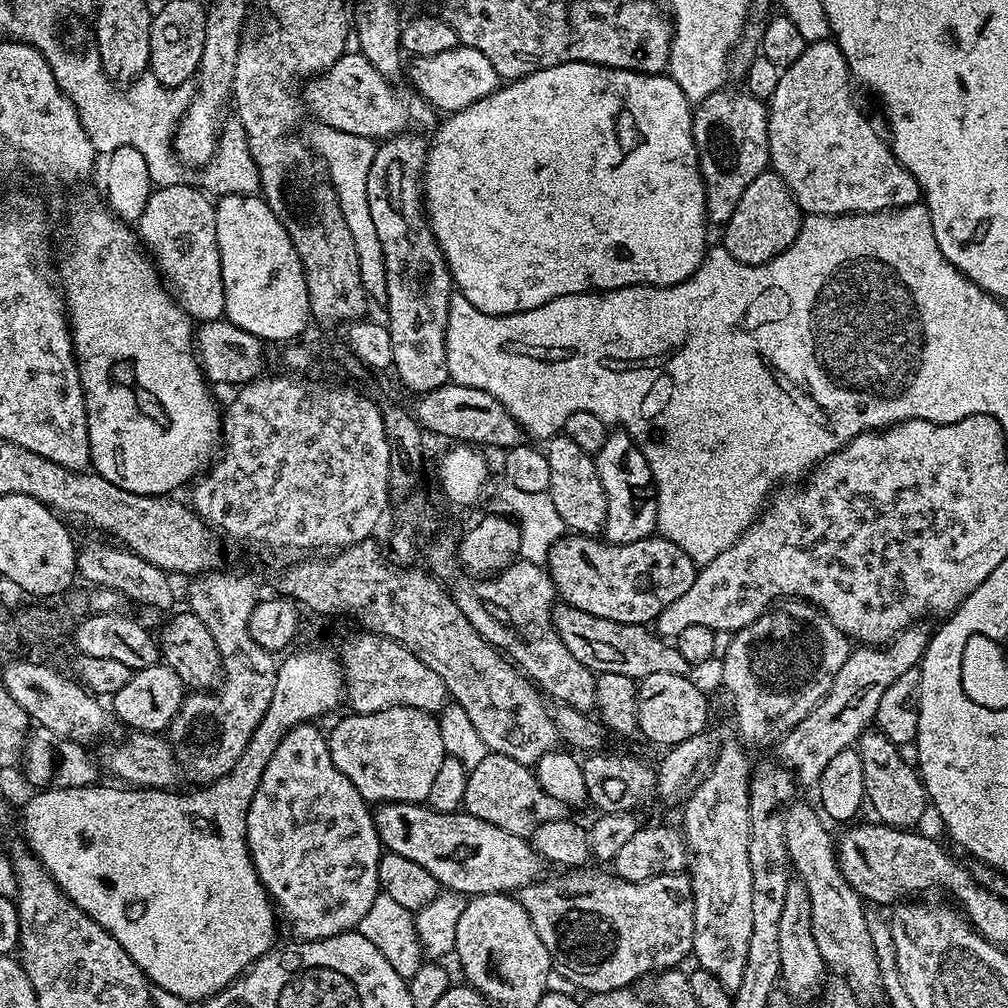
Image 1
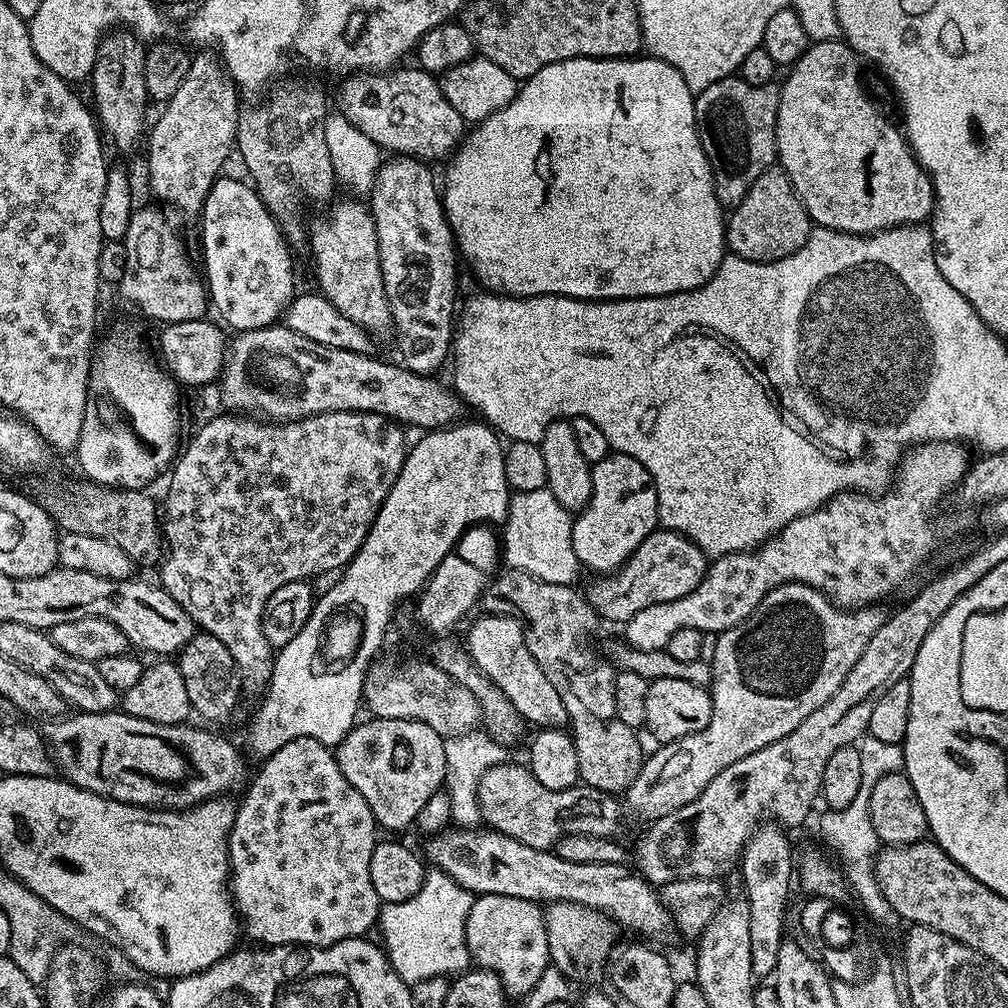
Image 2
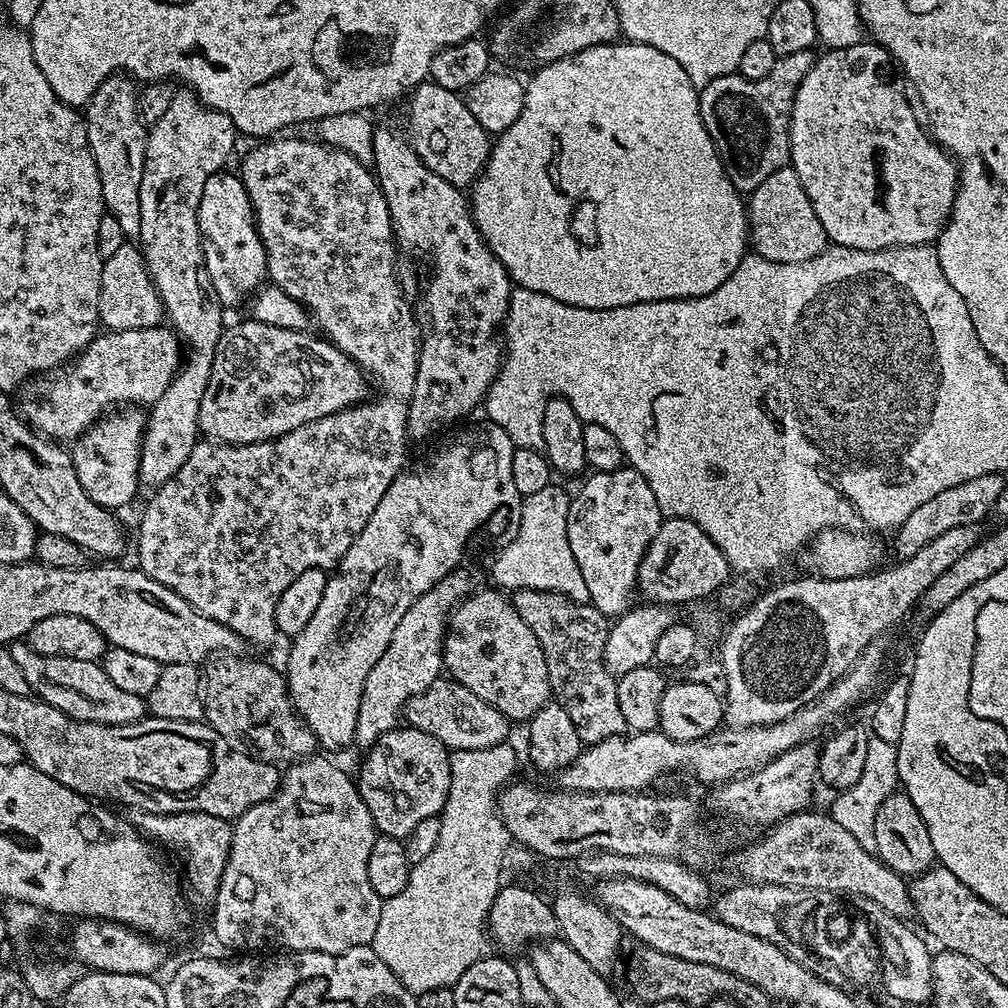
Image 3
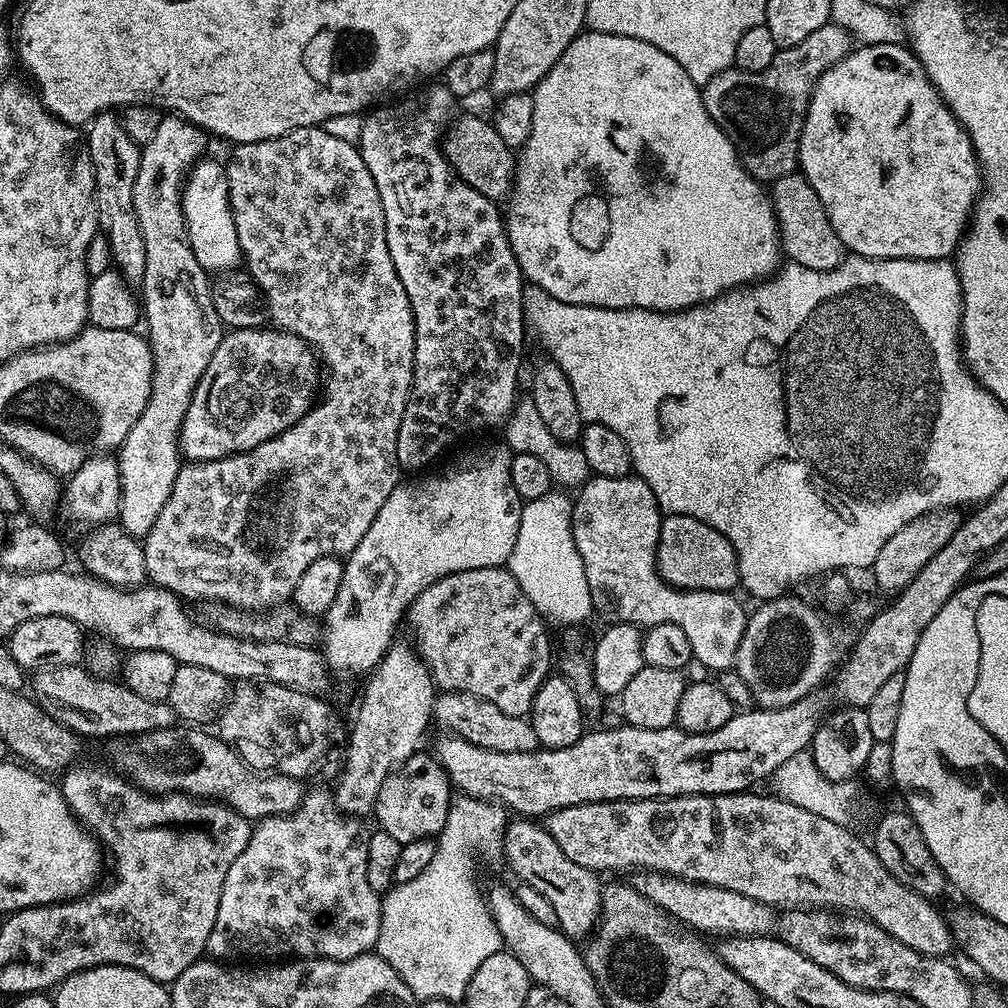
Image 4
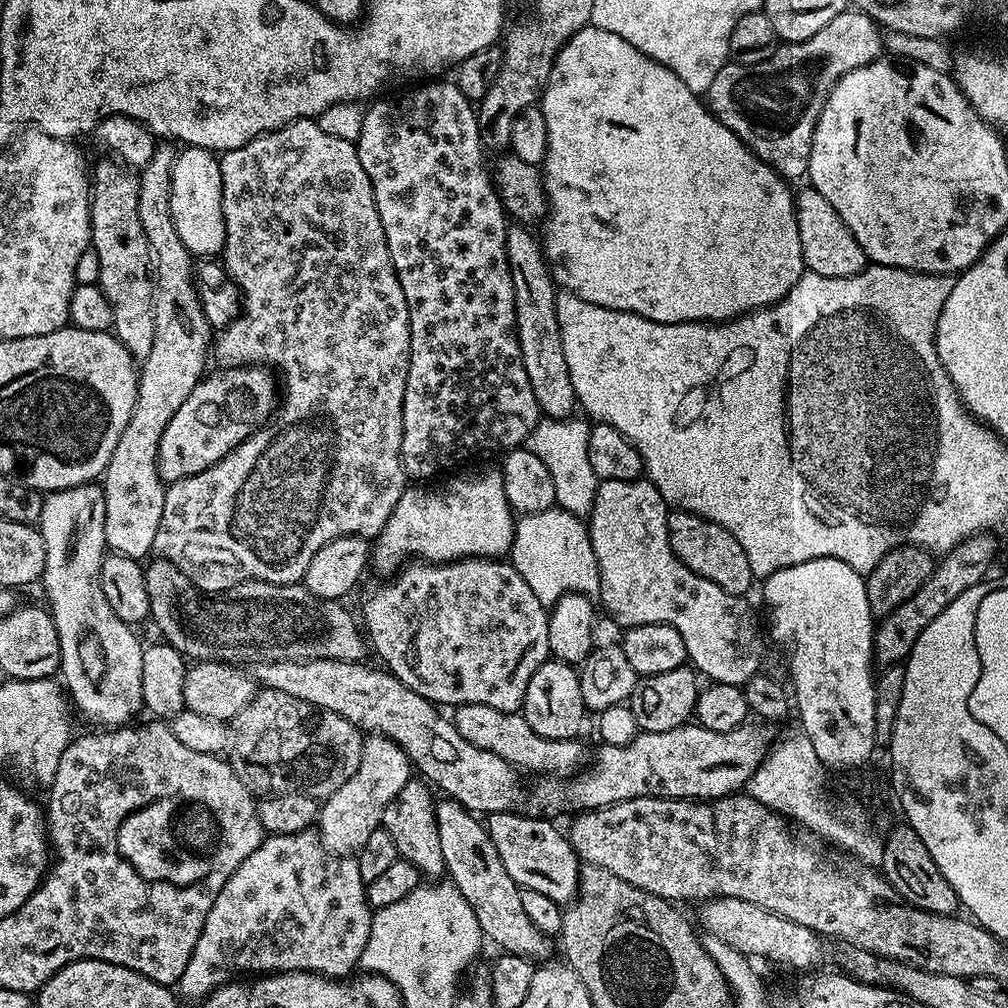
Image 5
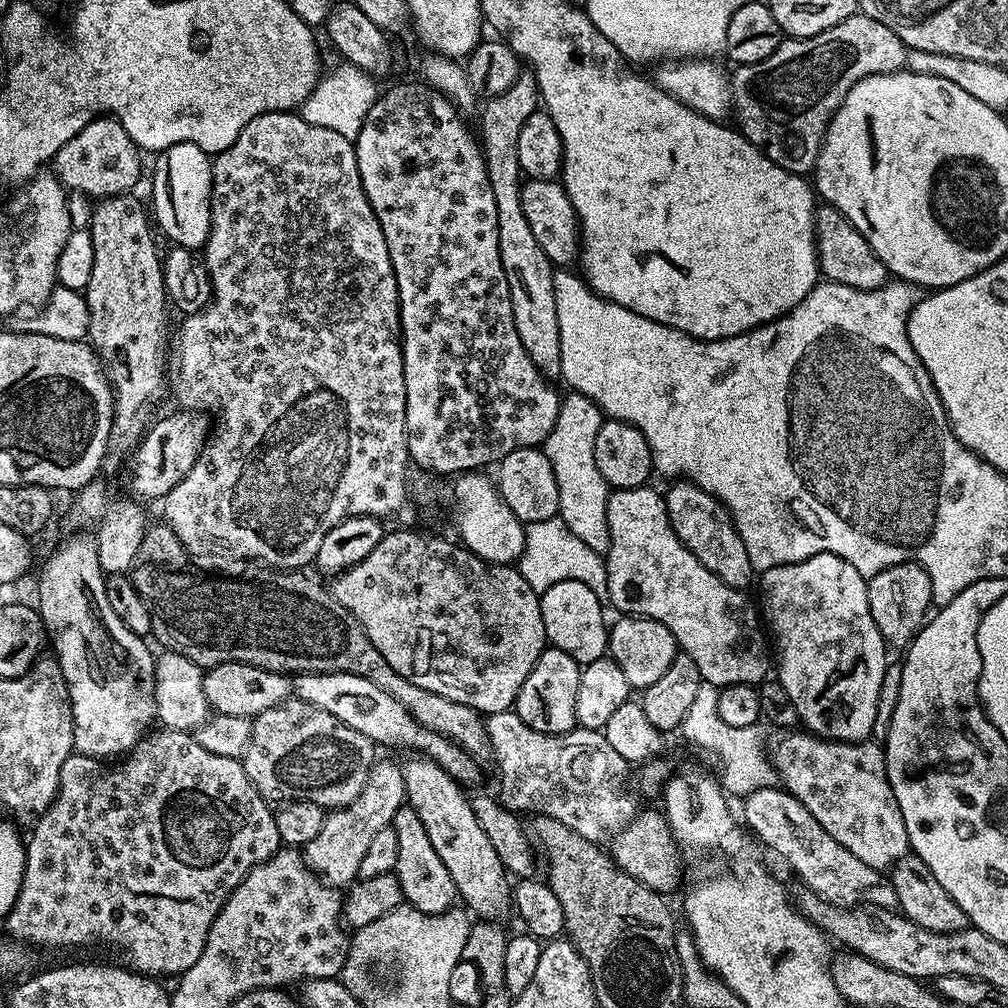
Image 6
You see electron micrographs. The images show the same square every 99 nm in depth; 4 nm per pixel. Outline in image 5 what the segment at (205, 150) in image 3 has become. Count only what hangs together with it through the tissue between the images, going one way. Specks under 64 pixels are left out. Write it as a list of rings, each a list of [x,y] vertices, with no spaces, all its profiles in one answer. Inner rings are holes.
[[[161,143],[154,158],[150,158],[148,165],[138,172],[138,218],[142,218],[142,230],[146,230],[146,242],[152,255],[154,346],[150,346],[150,354],[143,357],[130,422],[126,430],[122,430],[122,438],[118,438],[118,446],[114,446],[114,454],[110,454],[110,462],[104,467],[102,477],[106,498],[106,545],[115,555],[129,556],[138,561],[143,561],[152,552],[154,534],[158,534],[158,522],[162,522],[166,491],[165,482],[158,474],[158,442],[162,442],[162,430],[166,430],[170,418],[178,414],[178,406],[190,398],[190,390],[194,390],[196,383],[205,375],[204,359],[209,359],[210,345],[214,340],[214,329],[206,322],[206,314],[202,314],[202,306],[198,302],[194,257],[186,250],[186,246],[182,246],[182,238],[178,238],[170,218],[170,174],[176,154],[177,149],[171,143]]]

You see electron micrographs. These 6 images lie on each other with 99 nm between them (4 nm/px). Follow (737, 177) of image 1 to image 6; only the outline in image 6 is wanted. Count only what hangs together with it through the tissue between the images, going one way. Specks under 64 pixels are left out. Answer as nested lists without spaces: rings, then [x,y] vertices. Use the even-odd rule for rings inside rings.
[[[863,14],[846,18],[838,22],[838,26],[830,26],[830,30],[822,30],[822,34],[781,39],[778,50],[774,50],[770,58],[757,64],[741,64],[735,69],[736,73],[731,73],[735,123],[744,137],[762,150],[766,158],[770,158],[770,162],[791,172],[811,173],[816,167],[828,123],[834,118],[838,106],[842,106],[846,94],[850,94],[850,90],[862,78],[901,71],[908,63],[908,54],[909,49],[904,47],[890,26],[882,26],[882,22]]]

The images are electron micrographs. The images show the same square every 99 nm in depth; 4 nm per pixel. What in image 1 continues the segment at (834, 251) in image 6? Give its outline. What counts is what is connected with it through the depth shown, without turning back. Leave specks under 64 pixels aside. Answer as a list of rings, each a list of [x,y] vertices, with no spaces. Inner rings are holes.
[[[766,170],[746,186],[746,194],[723,225],[725,248],[738,262],[743,264],[765,264],[782,254],[798,238],[802,213],[791,190],[782,182],[777,172]]]

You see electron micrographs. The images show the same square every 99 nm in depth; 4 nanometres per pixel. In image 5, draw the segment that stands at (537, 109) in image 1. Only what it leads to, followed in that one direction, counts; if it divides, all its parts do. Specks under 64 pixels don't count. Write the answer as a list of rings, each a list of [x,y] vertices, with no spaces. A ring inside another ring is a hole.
[[[591,26],[578,30],[576,34],[571,36],[561,46],[560,53],[552,61],[550,78],[546,82],[544,93],[540,96],[538,107],[542,110],[546,120],[546,152],[542,165],[542,175],[544,177],[544,193],[548,195],[548,211],[546,219],[542,224],[542,229],[544,228],[542,249],[548,264],[548,270],[552,273],[553,281],[563,291],[573,292],[578,298],[582,298],[594,306],[602,306],[603,308],[618,310],[619,312],[633,312],[642,318],[650,318],[654,322],[666,322],[667,324],[681,324],[682,322],[694,322],[695,320],[701,322],[723,322],[735,320],[736,317],[744,316],[748,312],[754,312],[757,308],[769,308],[772,304],[777,304],[800,281],[800,277],[804,275],[806,269],[804,259],[802,258],[802,240],[798,238],[796,198],[793,189],[788,189],[791,188],[789,181],[785,180],[783,176],[778,175],[766,162],[762,162],[757,158],[729,128],[722,126],[722,122],[718,122],[718,118],[714,113],[708,110],[707,103],[697,93],[692,92],[690,86],[686,86],[686,82],[682,82],[682,78],[678,78],[678,74],[674,74],[674,70],[654,62],[649,56],[642,54],[634,46],[630,46],[630,42],[626,42],[626,38],[618,38],[618,34],[610,34],[610,30],[602,30],[601,28],[593,28]]]

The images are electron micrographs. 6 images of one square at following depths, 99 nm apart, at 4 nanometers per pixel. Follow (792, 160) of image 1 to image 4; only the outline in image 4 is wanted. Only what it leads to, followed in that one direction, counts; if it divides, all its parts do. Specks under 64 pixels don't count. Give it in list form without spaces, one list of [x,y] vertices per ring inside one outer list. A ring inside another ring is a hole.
[[[865,44],[853,47],[847,56],[843,56],[838,63],[821,74],[812,91],[802,126],[798,168],[808,179],[810,186],[814,186],[814,194],[818,194],[826,210],[826,218],[830,218],[830,226],[834,226],[834,234],[842,238],[845,249],[851,255],[864,256],[867,260],[949,259],[960,247],[960,241],[972,219],[972,210],[976,207],[976,201],[980,199],[982,191],[980,160],[976,157],[968,131],[962,127],[958,118],[948,108],[948,104],[940,97],[940,92],[932,85],[932,79],[920,65],[916,53],[904,44]]]

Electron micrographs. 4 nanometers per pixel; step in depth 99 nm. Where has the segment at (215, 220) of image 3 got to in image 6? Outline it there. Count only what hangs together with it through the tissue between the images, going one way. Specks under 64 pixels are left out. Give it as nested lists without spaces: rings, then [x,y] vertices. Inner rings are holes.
[[[175,144],[163,153],[160,165],[152,176],[152,204],[150,212],[155,223],[172,239],[173,245],[193,250],[203,249],[212,225],[212,160],[196,144]]]

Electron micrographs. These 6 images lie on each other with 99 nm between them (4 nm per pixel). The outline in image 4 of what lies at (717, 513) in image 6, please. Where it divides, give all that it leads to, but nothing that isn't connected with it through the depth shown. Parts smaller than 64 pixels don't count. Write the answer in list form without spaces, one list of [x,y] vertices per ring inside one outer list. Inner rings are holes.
[[[665,515],[661,519],[656,568],[671,588],[732,592],[740,582],[734,546],[730,546],[714,526],[706,526],[706,522],[698,522],[698,518],[689,516]]]

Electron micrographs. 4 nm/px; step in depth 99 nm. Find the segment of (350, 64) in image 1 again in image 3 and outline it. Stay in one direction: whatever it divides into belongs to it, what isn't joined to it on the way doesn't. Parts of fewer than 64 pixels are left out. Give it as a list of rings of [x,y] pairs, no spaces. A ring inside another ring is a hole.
[[[431,82],[416,85],[411,89],[408,100],[408,143],[422,158],[422,162],[438,178],[446,178],[461,190],[476,183],[477,176],[484,171],[490,151],[490,134],[470,114],[465,97]]]

